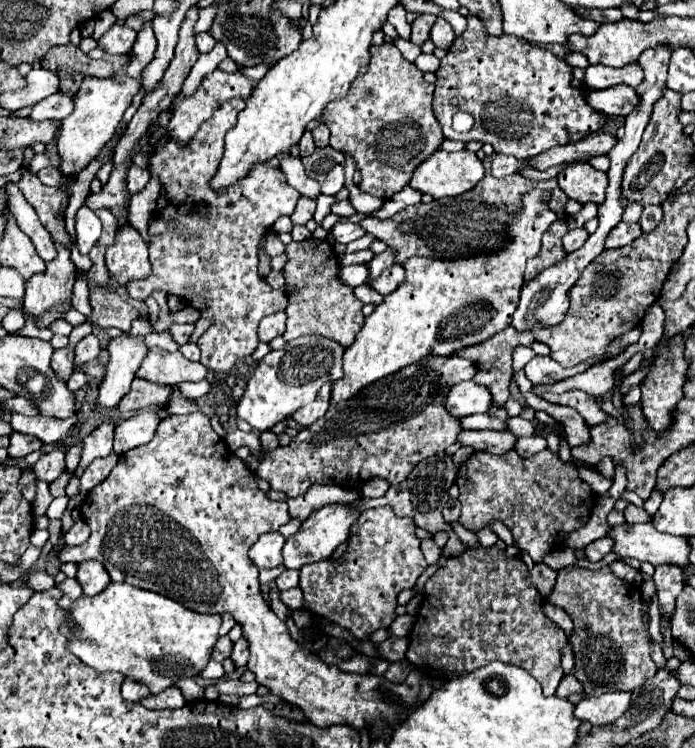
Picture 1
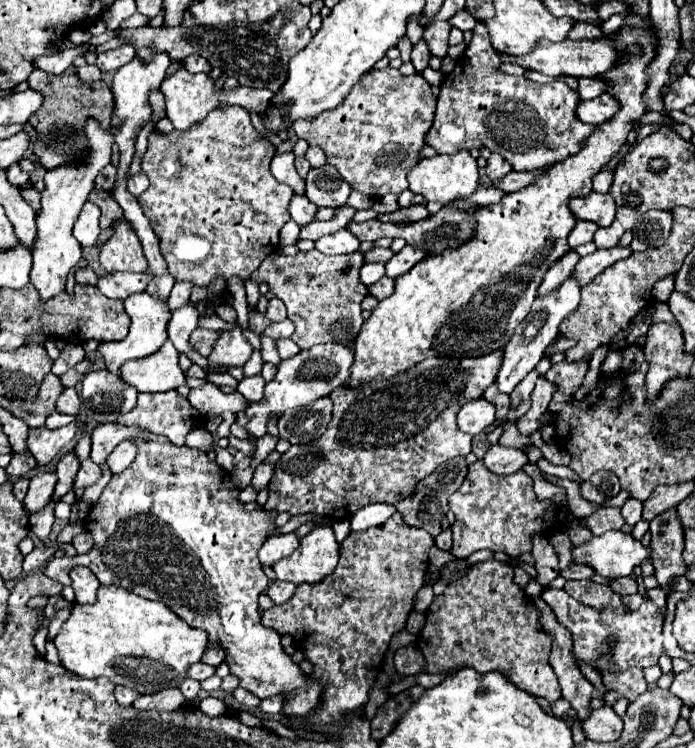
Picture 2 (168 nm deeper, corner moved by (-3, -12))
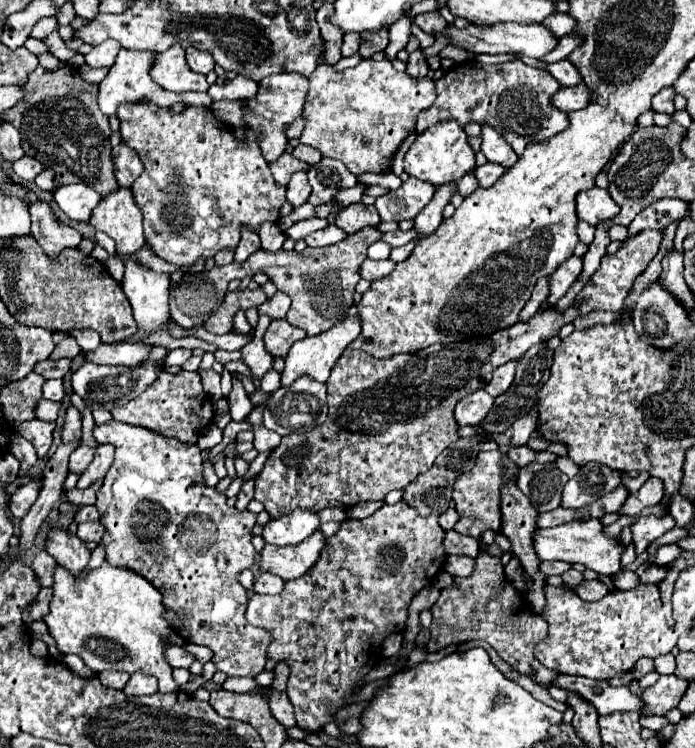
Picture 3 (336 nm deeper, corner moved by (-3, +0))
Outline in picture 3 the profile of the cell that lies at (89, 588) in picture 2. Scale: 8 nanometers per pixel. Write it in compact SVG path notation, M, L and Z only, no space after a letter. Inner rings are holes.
M63 528L49 530L45 550L55 558L59 566L71 570L73 574L81 572L91 558L91 550L85 546L85 542L77 534L71 534Z

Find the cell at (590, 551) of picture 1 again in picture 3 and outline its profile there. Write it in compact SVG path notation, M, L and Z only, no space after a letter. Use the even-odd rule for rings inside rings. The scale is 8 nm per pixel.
M541 562L539 564L539 572L543 572L545 576L555 576L555 574L563 574L567 572L571 566L567 562Z

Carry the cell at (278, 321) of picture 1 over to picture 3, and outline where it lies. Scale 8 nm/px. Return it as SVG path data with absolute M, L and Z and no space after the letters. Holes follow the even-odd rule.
M277 292L275 296L267 298L265 304L259 306L259 314L267 314L271 318L285 318L287 310L289 310L289 296L285 292Z

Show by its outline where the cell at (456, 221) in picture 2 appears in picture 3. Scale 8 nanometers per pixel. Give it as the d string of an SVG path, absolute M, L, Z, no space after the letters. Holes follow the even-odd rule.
M359 202L359 204L351 204L351 208L345 208L343 212L339 212L335 218L335 224L343 232L353 234L365 226L377 226L379 214L377 214L375 206L365 206L363 202Z

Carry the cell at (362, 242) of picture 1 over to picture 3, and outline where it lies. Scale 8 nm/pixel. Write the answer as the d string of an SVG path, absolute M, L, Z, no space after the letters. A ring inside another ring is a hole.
M409 178L401 184L401 188L391 190L385 196L379 196L375 202L375 208L381 216L381 222L391 220L409 220L415 218L423 206L433 198L435 186L421 182L417 178Z

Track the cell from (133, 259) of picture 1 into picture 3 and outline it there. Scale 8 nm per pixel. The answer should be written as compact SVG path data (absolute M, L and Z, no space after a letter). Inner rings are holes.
M117 188L109 192L91 212L91 226L109 234L115 244L117 252L133 254L143 244L143 214L135 204L129 188Z

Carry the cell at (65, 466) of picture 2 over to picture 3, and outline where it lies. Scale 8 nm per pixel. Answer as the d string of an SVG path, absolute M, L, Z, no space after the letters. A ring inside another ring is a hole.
M69 406L67 412L65 412L61 438L63 438L63 442L81 440L81 412L75 406Z

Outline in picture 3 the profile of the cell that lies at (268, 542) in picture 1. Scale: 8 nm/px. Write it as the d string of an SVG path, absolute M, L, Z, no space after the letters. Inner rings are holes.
M299 508L297 512L289 512L281 518L271 518L263 526L263 538L267 544L275 546L287 546L287 544L299 544L307 536L311 536L321 526L317 512L311 512L307 508Z

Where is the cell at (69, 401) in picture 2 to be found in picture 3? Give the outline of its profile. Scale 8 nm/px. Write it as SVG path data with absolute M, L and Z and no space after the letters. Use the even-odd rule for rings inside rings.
M45 380L45 384L43 384L43 398L47 398L47 400L55 400L55 402L61 402L63 396L65 396L63 380Z

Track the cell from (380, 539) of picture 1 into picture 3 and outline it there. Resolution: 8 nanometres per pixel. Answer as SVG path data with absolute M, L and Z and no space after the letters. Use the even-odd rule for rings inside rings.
M405 500L397 502L397 504L385 504L381 510L377 510L373 516L369 518L363 518L363 520L345 520L341 522L339 530L327 540L323 552L319 554L319 560L309 568L307 574L303 574L299 580L291 580L291 582L285 582L285 588L281 594L277 596L261 596L261 594L253 594L251 600L249 600L249 606L247 606L247 612L245 612L245 618L249 624L253 626L261 626L265 628L269 634L271 634L271 644L267 648L267 658L275 658L277 662L287 662L289 670L291 670L291 676L289 676L289 684L287 684L287 696L295 708L295 718L297 718L297 726L303 728L303 730L311 730L311 732L317 732L323 728L323 724L327 722L333 722L333 716L339 708L345 706L345 700L355 694L361 686L361 680L363 676L381 660L381 642L393 634L393 632L403 632L405 630L405 622L407 622L407 610L409 610L409 604L413 600L415 594L419 594L419 590L427 588L433 584L437 572L441 572L445 568L445 562L447 562L447 554L443 550L443 538L445 538L445 532L443 528L439 526L437 522L439 514L429 514L429 516L419 516L415 512L415 508L411 508Z

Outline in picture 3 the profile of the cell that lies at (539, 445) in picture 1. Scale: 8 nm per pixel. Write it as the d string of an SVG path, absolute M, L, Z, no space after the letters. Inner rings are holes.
M529 464L517 474L517 488L529 498L537 512L549 512L561 506L561 492L569 478L555 464Z

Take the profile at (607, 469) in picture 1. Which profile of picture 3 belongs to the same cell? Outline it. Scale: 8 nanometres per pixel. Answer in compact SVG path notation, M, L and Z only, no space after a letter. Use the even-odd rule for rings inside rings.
M585 464L577 476L573 476L563 488L563 508L583 508L599 500L603 494L615 490L621 482L621 474L603 464Z

